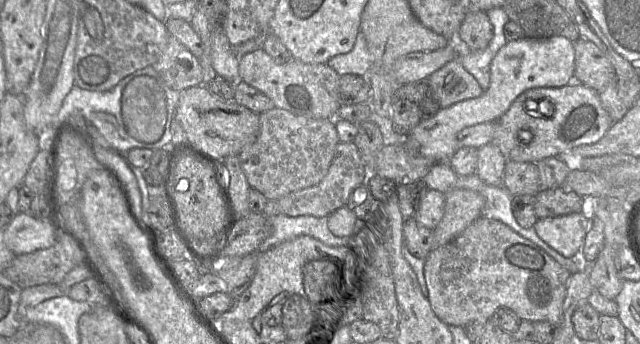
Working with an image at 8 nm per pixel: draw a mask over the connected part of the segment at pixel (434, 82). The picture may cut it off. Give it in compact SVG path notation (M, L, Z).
M459 57L432 73L426 82L442 109L484 93L478 81L463 67Z

